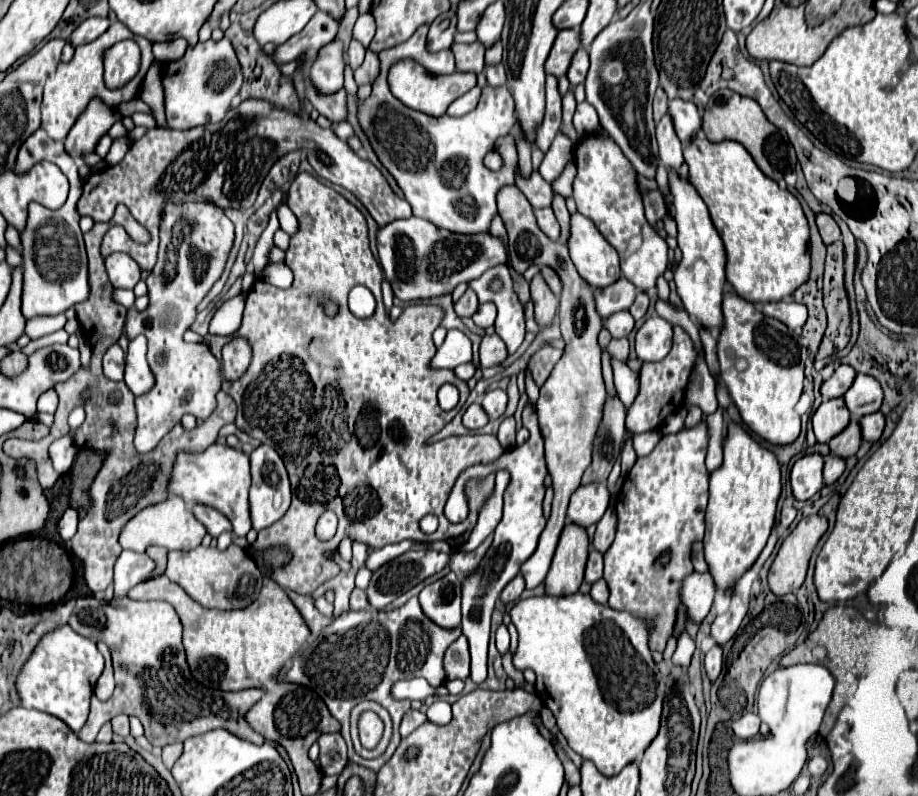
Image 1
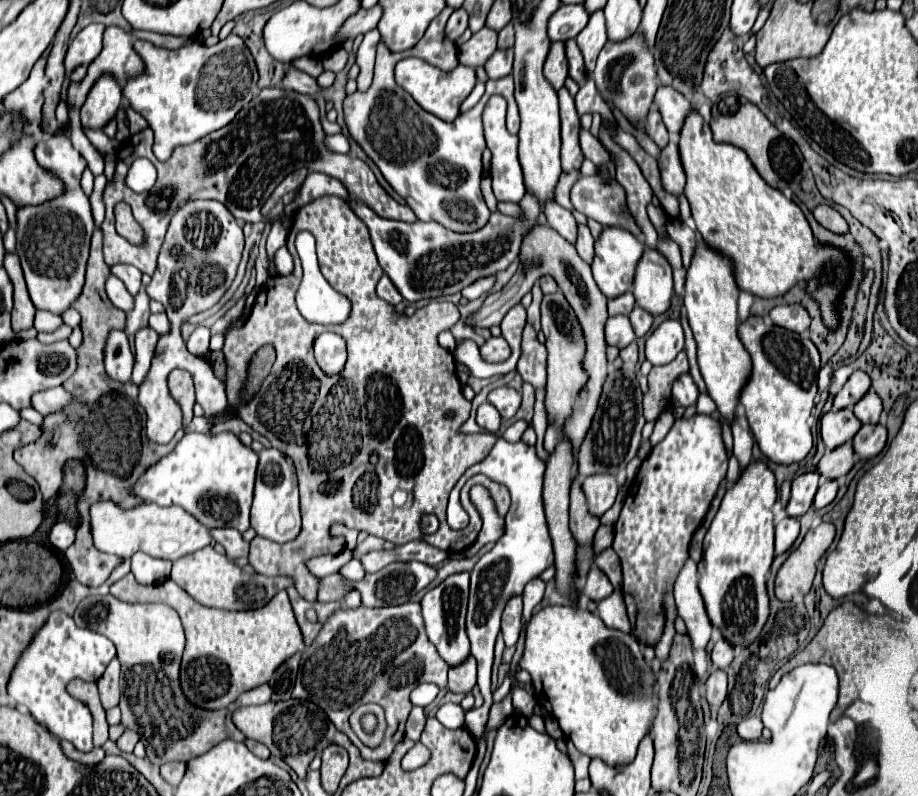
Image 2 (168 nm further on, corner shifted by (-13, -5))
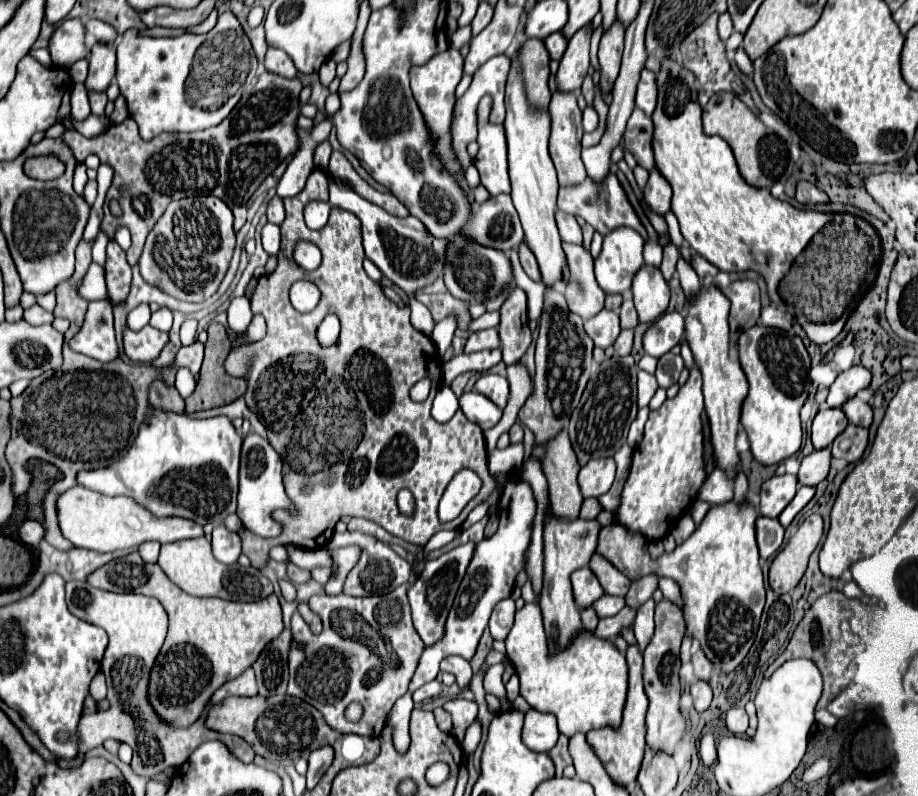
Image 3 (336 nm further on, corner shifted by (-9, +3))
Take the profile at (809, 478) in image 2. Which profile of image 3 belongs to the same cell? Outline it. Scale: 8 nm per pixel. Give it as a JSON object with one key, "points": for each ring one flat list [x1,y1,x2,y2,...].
{"points":[[790,474,772,476,766,482,762,482,760,504,758,504,760,516,776,518,782,512,782,508,786,508,786,504,790,504,796,490,798,490,796,476,790,476]]}

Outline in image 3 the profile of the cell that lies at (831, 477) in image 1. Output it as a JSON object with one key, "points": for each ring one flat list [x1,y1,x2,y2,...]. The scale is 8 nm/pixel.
{"points":[[800,486,798,488,798,492,796,492,796,496,792,498,792,502,782,510,782,514,778,516,778,522,786,528,790,522,792,522,792,518,810,502,810,498,814,496,814,488,806,488,806,486]]}

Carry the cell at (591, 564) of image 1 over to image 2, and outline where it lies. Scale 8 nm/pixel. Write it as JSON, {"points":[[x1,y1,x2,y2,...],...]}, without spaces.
{"points":[[592,564,590,574,588,574,588,578,586,578,586,584,584,584,582,594,584,594,584,596,588,596,590,600,600,602,602,598,610,596,610,594,612,594,612,590,614,590,614,588,612,588,612,584,610,584,608,576,606,576,602,570,598,570,598,568,596,568,596,564]]}

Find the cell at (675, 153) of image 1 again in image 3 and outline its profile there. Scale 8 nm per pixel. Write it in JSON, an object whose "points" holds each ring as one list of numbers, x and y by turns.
{"points":[[654,168,644,188,646,204,650,206,652,212,656,212,658,216,664,216,670,210,670,196,672,196,670,184,666,184,666,180,662,180,662,174]]}

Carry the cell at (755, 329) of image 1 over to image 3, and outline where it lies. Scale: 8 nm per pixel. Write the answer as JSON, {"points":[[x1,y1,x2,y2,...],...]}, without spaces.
{"points":[[754,326,738,340,740,364,748,380,748,396,742,406,742,426,750,440,752,456,764,464,778,464,796,454,802,444,800,408,810,392,810,356,796,352,788,332]]}

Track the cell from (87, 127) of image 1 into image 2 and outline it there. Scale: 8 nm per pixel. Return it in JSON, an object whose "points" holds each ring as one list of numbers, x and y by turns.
{"points":[[102,76,90,90,86,106,82,106,82,126,90,130,102,130,112,118,122,102,122,88,112,76]]}

